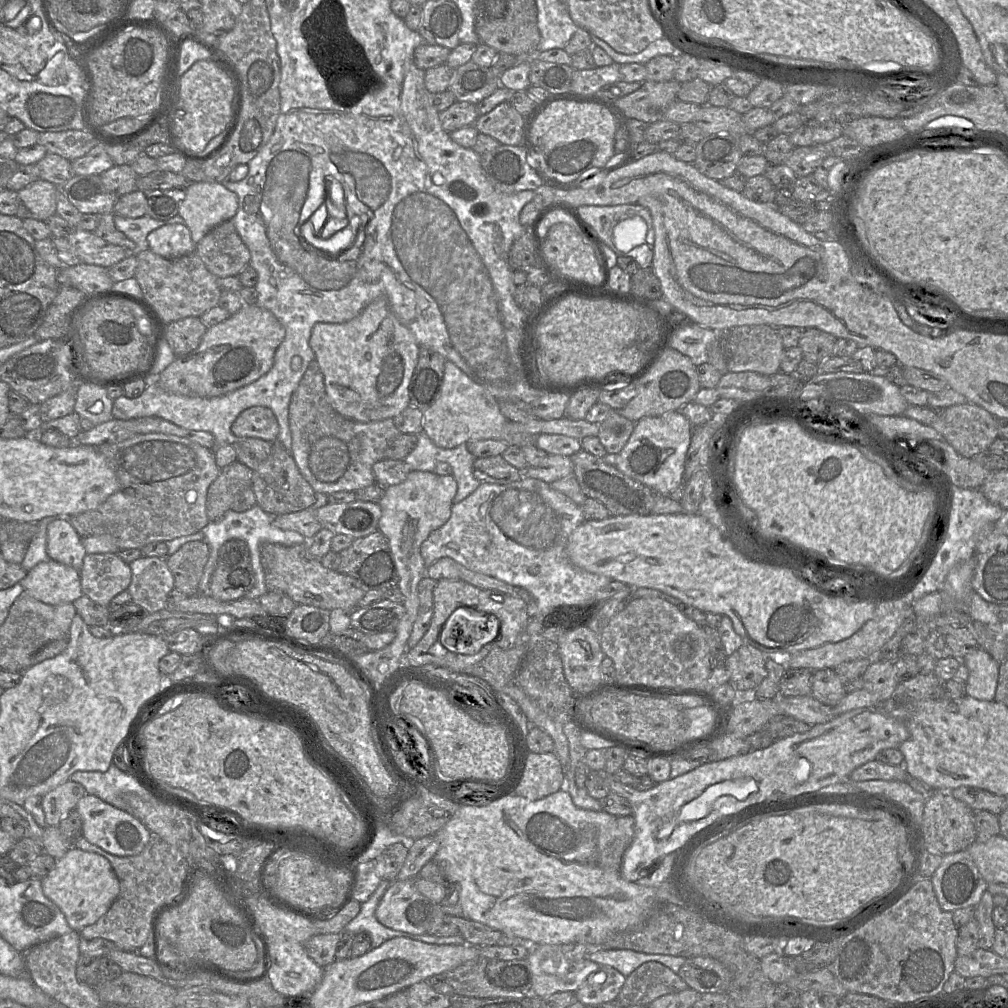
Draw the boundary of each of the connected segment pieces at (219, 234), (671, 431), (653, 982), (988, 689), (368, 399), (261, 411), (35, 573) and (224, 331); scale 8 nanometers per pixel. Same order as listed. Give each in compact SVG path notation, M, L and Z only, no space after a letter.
M231 220L211 229L195 245L195 253L217 278L238 276L250 263L249 249Z
M679 410L660 416L643 417L635 422L635 428L619 453L616 467L625 475L647 485L659 495L669 495L684 483L684 465L691 443L693 427Z
M645 962L625 979L617 996L622 1007L648 1006L657 998L689 988L675 972L658 962Z
M979 647L960 660L969 670L969 677L965 683L965 695L978 700L993 701L1000 664L988 652Z
M386 297L375 299L359 315L345 323L316 323L309 345L323 374L329 402L342 416L359 422L379 421L394 418L409 406L408 387L420 345L413 333L392 312Z
M252 406L243 410L231 426L235 438L259 438L275 442L279 424L273 411L265 406Z
M52 559L34 566L20 584L24 593L49 605L73 603L83 595L80 572Z
M257 304L243 305L223 322L207 327L199 346L191 353L177 356L152 381L163 390L184 396L216 397L230 393L248 385L267 373L274 363L274 355L285 337L285 328L280 321L267 309Z

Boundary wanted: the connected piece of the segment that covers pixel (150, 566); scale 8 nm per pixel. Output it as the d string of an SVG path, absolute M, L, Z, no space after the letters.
M140 557L129 564L132 579L128 587L132 603L155 613L168 607L168 594L174 589L174 577L165 558Z

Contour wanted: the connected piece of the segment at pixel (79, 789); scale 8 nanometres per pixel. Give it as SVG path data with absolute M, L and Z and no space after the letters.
M68 780L42 796L46 825L58 826L61 819L75 809L80 798L86 794L81 784Z

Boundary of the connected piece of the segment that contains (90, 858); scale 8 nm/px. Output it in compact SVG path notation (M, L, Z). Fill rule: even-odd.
M70 847L63 857L56 859L54 868L41 880L41 886L44 895L58 906L74 931L97 922L120 891L118 877L105 857L76 847Z

